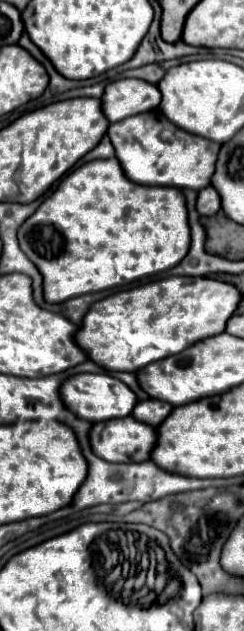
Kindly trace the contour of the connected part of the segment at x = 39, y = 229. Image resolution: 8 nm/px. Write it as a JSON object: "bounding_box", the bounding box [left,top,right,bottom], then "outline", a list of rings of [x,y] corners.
{"bounding_box":[19,157,191,303],"outline":[[[115,157],[89,161],[67,175],[55,193],[21,225],[19,245],[43,275],[43,293],[49,303],[63,303],[79,295],[115,289],[141,277],[169,271],[189,253],[191,229],[185,197],[177,187],[147,187],[129,181]]]}

